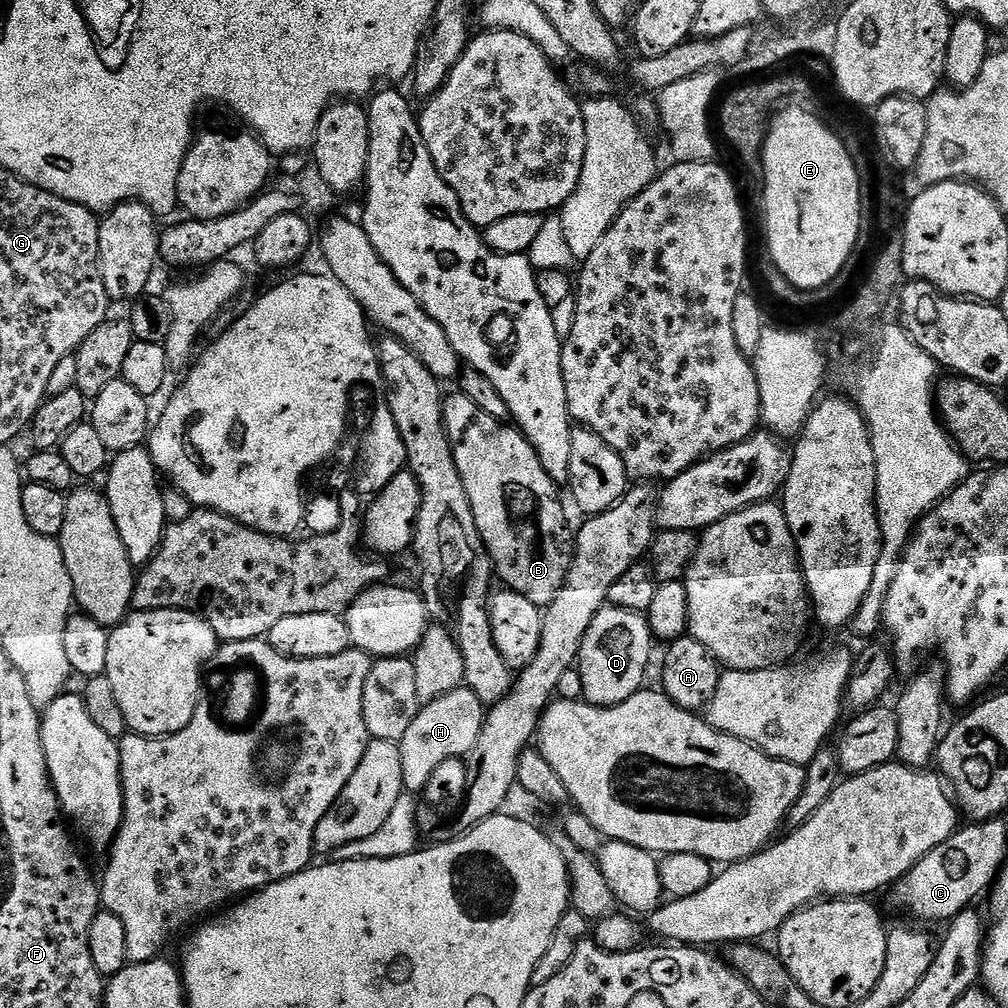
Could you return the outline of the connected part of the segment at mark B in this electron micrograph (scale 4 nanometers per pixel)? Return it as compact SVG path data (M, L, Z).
M459 390L453 392L453 396L448 394L444 397L444 429L450 442L450 450L454 454L454 466L458 466L462 486L466 486L466 498L470 498L470 506L474 510L474 522L478 526L478 534L492 559L495 575L498 577L499 583L500 580L504 583L501 585L505 589L522 594L522 598L530 598L530 602L534 602L536 608L546 610L558 598L558 592L562 590L562 586L566 582L566 574L572 565L574 551L574 532L573 529L568 529L568 516L564 513L564 504L560 501L559 494L556 493L559 492L558 486L550 478L550 474L546 474L546 470L542 470L542 462L538 458L534 446L530 446L530 442L521 434L519 428L511 423L490 418L490 414L485 414L480 407L474 406L474 402L470 402L470 398L466 398L463 392Z

